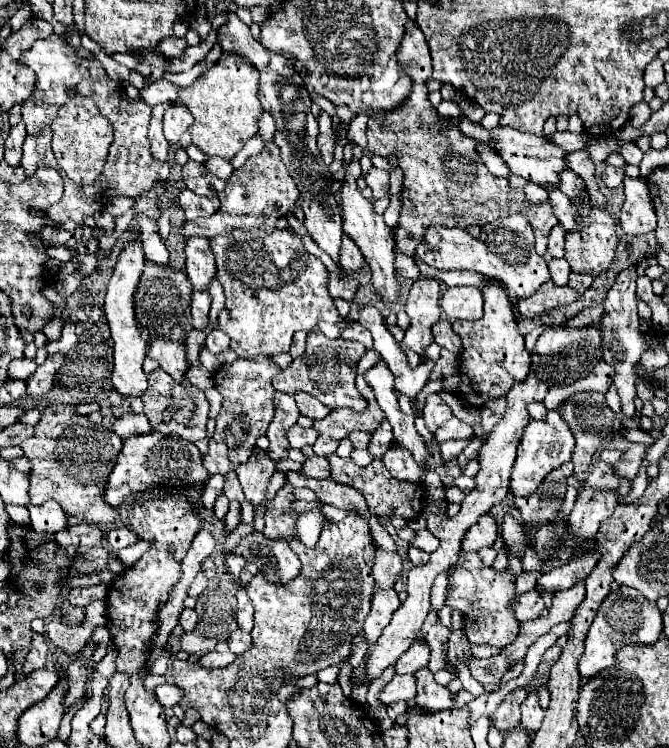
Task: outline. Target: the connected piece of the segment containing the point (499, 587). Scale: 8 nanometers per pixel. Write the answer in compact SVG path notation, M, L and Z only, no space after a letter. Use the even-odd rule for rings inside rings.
M461 552L461 558L459 562L455 564L453 568L453 592L447 596L447 606L451 606L453 610L459 610L463 614L463 618L467 622L477 622L477 624L487 624L483 626L481 630L483 632L475 632L475 638L477 642L471 640L471 644L483 644L483 646L497 646L497 648L505 648L507 644L511 644L517 636L517 620L513 616L513 612L509 610L509 600L515 596L515 584L513 584L513 576L511 576L511 570L507 568L505 572L493 572L491 568L485 568L479 560L479 556L475 552Z

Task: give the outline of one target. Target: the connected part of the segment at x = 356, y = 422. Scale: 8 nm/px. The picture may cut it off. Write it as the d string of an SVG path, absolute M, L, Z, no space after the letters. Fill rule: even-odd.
M373 394L371 399L368 399L368 406L365 408L365 412L351 412L351 410L333 410L327 418L323 420L317 420L313 422L313 428L321 434L319 438L319 444L325 446L325 436L349 436L353 430L361 430L361 432L373 432L375 430L375 424L379 424L381 420L381 414L379 414L379 406Z

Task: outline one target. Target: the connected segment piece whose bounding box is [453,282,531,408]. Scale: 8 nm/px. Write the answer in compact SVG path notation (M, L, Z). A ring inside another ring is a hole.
M489 282L483 290L483 298L485 314L481 320L453 324L453 332L461 338L461 382L457 386L457 396L477 408L483 406L485 394L505 392L515 382L523 382L531 366L531 356L525 348L523 336L517 330L507 290L497 282Z

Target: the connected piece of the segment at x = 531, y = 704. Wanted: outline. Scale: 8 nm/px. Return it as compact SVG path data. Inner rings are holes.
M535 690L529 692L527 700L521 704L521 726L525 726L529 732L539 730L543 718L543 708L539 706L539 696Z

